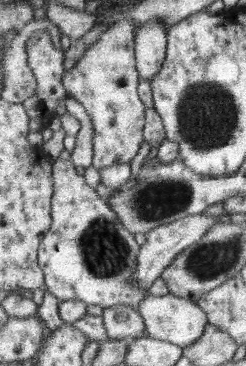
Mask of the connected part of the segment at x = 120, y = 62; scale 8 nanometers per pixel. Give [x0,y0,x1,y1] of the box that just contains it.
[64,17,147,168]

